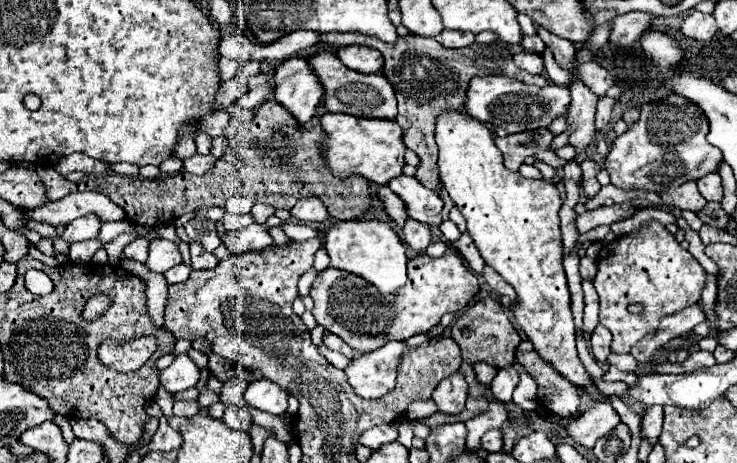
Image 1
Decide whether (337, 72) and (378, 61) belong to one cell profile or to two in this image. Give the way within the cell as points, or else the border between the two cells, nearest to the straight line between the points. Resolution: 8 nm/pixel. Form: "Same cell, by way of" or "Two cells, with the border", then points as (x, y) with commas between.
Two cells, with the border (337, 54), (338, 58), (348, 68), (350, 68), (350, 70), (355, 70), (356, 72), (361, 72), (362, 74), (373, 74), (374, 72), (383, 71)

